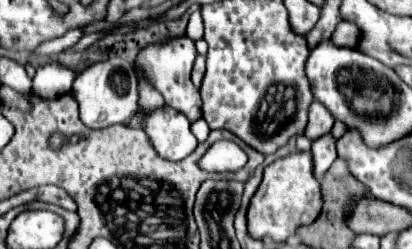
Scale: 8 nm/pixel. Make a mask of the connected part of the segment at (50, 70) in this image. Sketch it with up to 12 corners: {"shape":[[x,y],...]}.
{"shape":[[58,62],[40,66],[32,90],[52,100],[72,90],[74,72]]}

